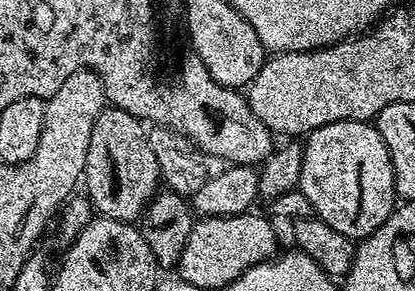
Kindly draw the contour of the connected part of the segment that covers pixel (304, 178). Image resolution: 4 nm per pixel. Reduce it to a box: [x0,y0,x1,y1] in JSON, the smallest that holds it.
[298,121,396,240]

